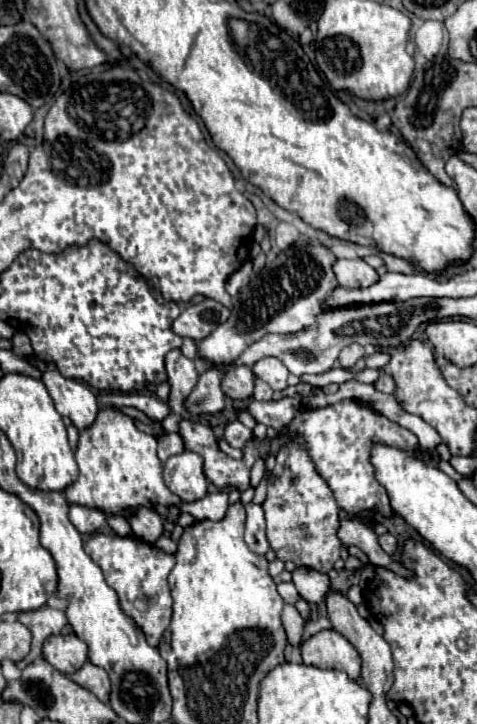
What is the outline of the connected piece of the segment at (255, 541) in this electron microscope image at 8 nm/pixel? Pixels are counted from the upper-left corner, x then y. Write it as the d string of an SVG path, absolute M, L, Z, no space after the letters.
M249 503L245 505L247 511L247 519L245 519L244 540L251 547L251 551L265 555L270 549L265 537L265 515L263 515L263 507Z

